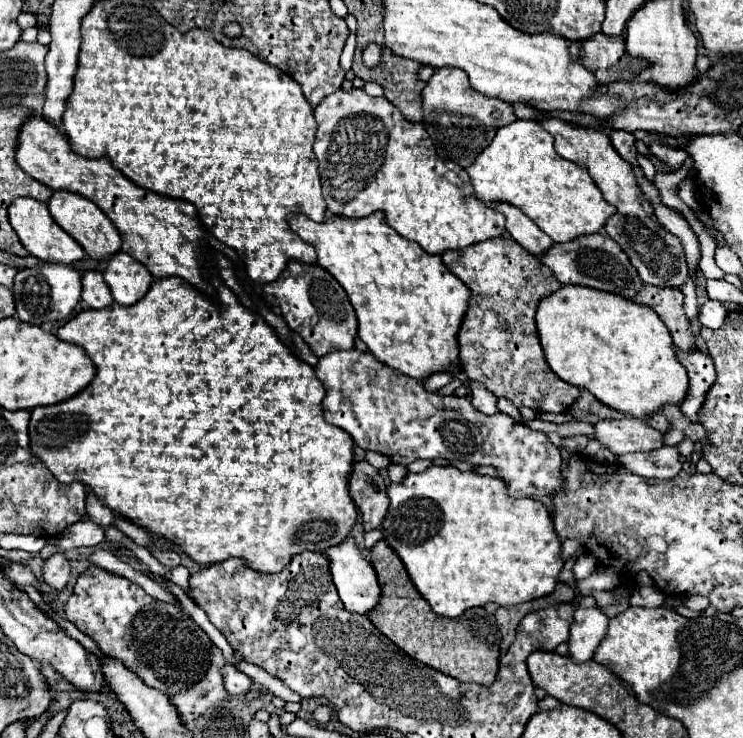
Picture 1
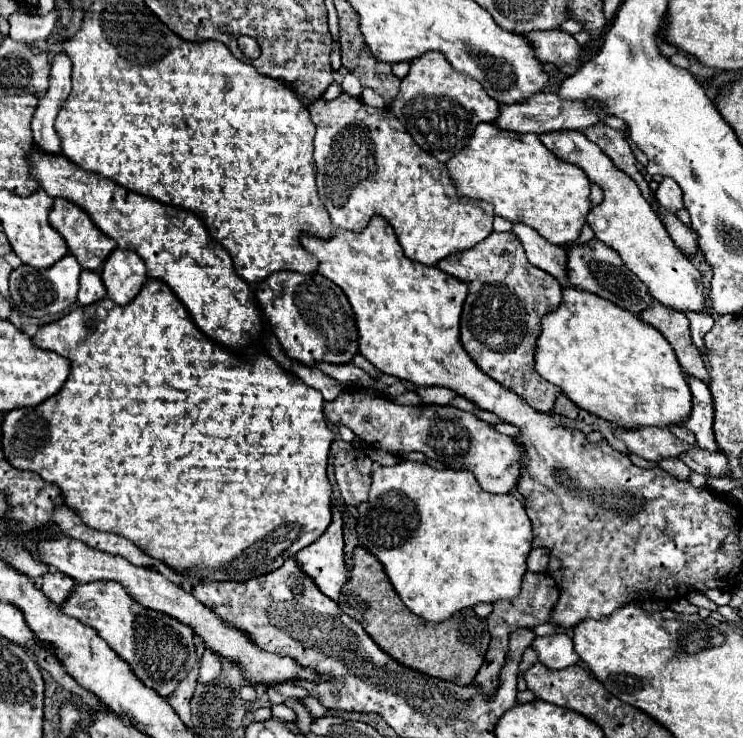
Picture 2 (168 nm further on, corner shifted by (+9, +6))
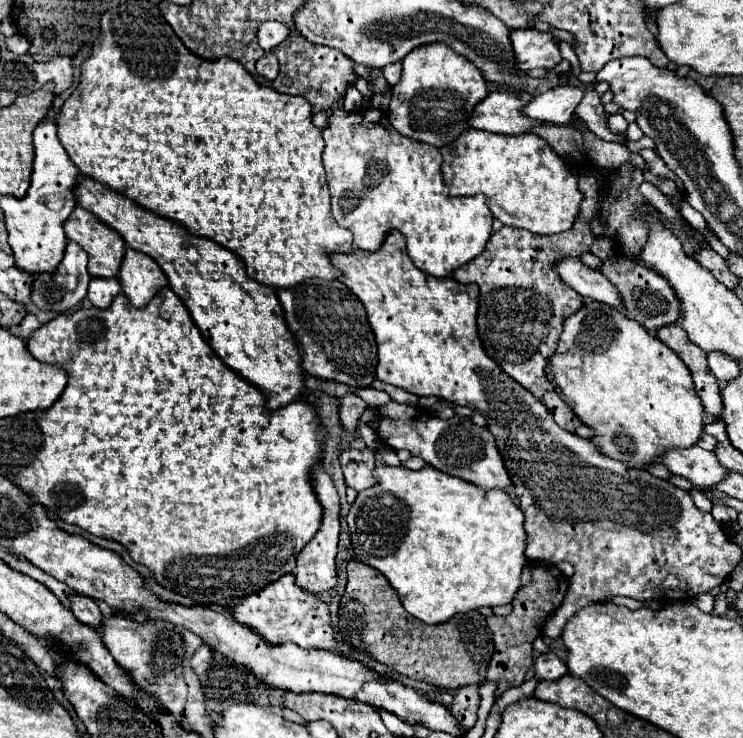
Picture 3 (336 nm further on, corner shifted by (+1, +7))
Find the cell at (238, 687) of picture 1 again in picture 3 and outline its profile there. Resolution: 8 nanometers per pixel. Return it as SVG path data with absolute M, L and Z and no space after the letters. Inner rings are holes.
M204 644L194 656L192 656L192 666L194 666L194 672L196 674L204 674L206 670L210 670L214 664L214 654L212 650Z

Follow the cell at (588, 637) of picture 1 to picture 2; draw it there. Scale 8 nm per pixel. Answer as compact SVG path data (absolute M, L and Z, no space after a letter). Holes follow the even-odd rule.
M562 631L554 633L552 637L536 637L530 647L536 651L538 661L554 671L570 667L578 661L578 655L572 647L572 639Z

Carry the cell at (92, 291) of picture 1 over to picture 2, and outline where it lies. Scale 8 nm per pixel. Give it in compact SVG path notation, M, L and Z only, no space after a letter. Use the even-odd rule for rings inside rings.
M82 271L80 275L80 291L78 291L78 303L88 305L96 303L106 297L106 287L102 283L102 277L94 271Z

